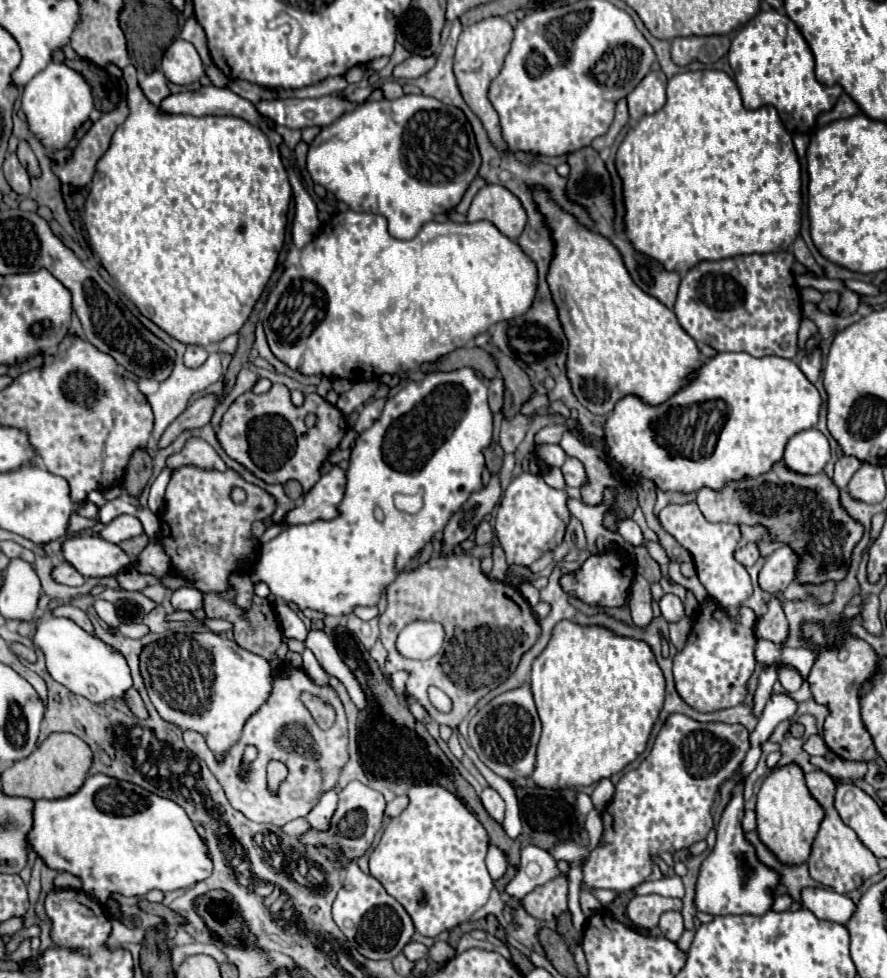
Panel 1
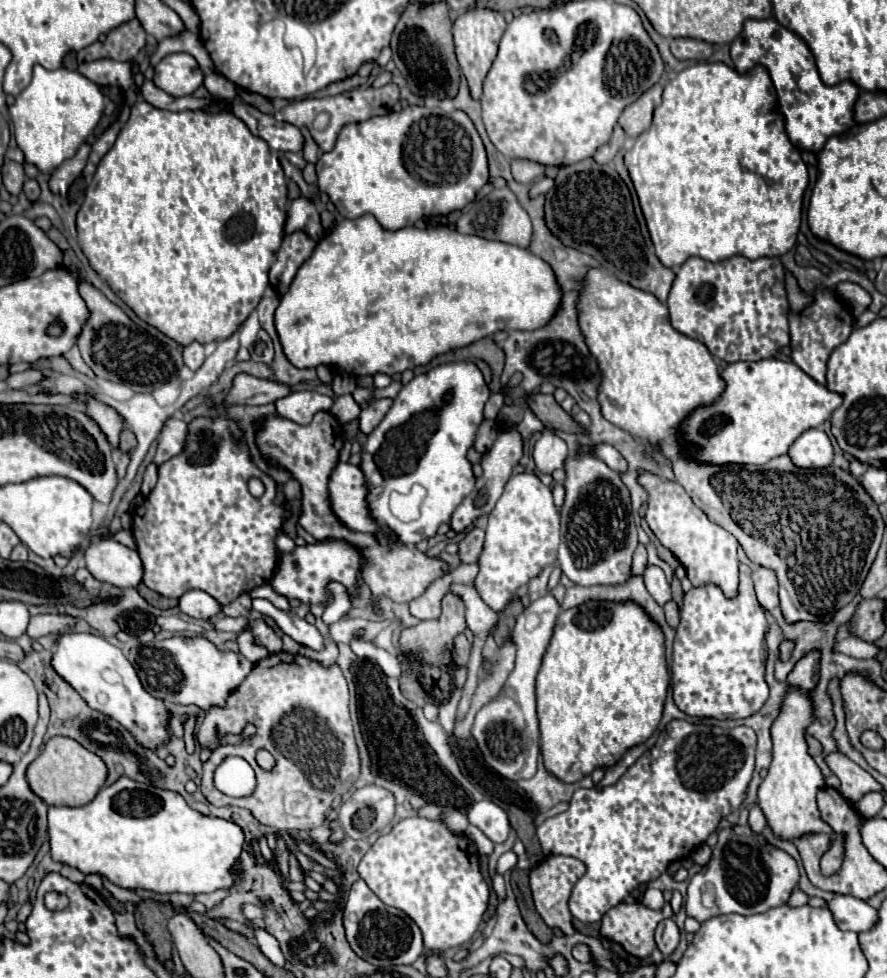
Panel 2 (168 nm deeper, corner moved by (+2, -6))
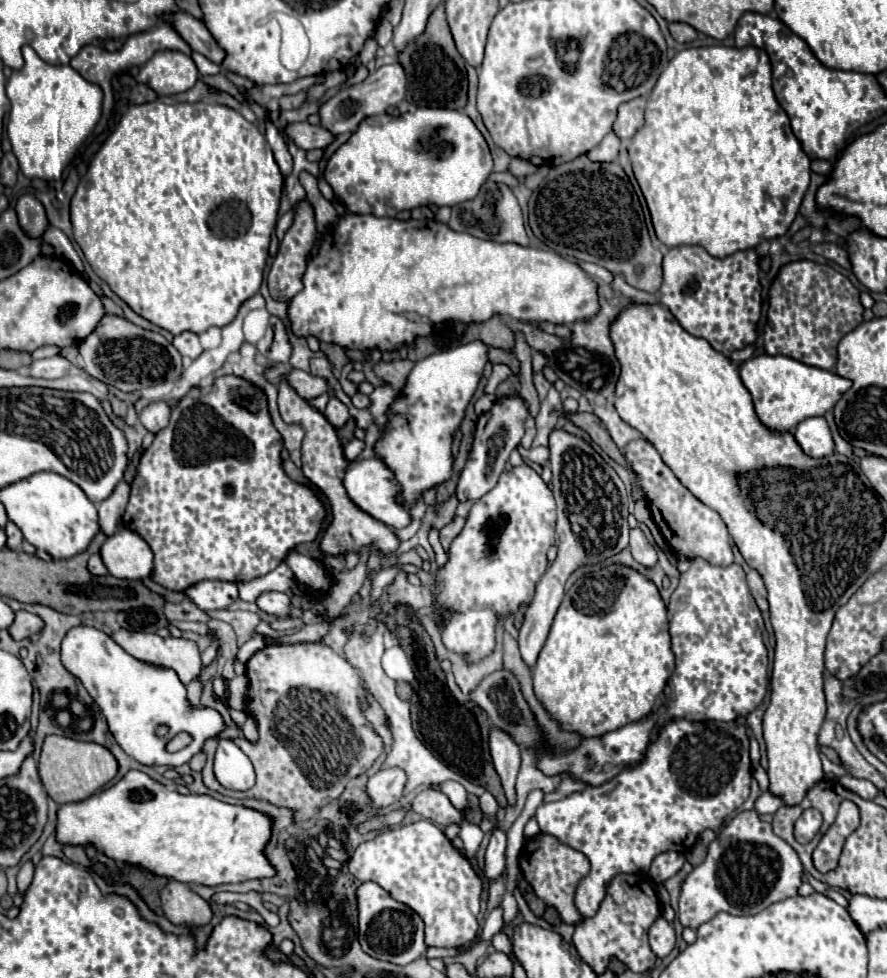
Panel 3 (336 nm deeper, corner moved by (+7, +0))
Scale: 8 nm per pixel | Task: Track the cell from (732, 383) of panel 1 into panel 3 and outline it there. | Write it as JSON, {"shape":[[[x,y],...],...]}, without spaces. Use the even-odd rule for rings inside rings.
{"shape":[[[757,356],[741,364],[741,378],[753,396],[759,420],[775,432],[793,430],[801,420],[823,416],[833,410],[837,400],[849,390],[851,382],[839,374],[815,366],[807,366],[789,356]]]}

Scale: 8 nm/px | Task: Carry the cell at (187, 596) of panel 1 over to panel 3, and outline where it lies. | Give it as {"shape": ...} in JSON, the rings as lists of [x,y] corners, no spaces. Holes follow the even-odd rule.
{"shape":[[[205,580],[187,590],[187,596],[201,608],[201,610],[221,610],[229,608],[237,598],[237,584],[235,582],[221,582],[221,580]]]}

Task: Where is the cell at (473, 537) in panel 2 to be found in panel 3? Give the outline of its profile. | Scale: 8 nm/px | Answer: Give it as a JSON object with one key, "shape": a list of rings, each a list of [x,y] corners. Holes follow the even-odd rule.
{"shape":[[[455,516],[449,524],[445,524],[443,528],[441,528],[441,534],[439,534],[439,540],[441,540],[441,544],[443,544],[443,548],[447,550],[449,548],[449,544],[451,544],[451,540],[461,532],[461,528],[463,528],[463,524],[465,524],[465,518],[459,518],[459,516]]]}

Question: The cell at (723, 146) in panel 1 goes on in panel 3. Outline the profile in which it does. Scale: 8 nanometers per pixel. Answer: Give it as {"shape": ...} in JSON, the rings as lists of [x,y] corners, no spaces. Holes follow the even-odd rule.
{"shape":[[[703,46],[703,48],[685,48],[677,52],[667,68],[661,72],[653,92],[647,98],[647,110],[645,110],[645,126],[633,136],[629,144],[629,158],[633,162],[635,178],[643,190],[643,196],[647,200],[653,228],[657,232],[657,238],[665,246],[681,246],[681,244],[699,244],[703,246],[711,256],[725,258],[729,254],[735,254],[739,250],[751,250],[763,240],[771,240],[775,236],[783,236],[791,222],[795,220],[795,214],[801,206],[801,200],[809,188],[809,156],[805,150],[801,150],[801,142],[797,142],[793,130],[789,130],[789,116],[785,110],[781,110],[773,88],[771,88],[771,62],[765,50],[755,46],[745,48],[731,48],[731,46]]]}

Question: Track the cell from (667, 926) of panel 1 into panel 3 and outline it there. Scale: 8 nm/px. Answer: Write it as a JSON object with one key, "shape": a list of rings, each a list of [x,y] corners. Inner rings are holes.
{"shape":[[[661,916],[649,930],[649,944],[657,958],[665,958],[675,948],[675,930],[673,926]]]}

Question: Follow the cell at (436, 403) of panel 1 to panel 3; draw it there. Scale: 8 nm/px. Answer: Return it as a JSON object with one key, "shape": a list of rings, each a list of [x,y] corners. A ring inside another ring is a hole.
{"shape":[[[469,342],[419,360],[411,370],[401,396],[391,404],[385,436],[377,442],[375,450],[401,482],[403,492],[399,500],[407,506],[411,506],[427,488],[443,484],[451,476],[453,432],[459,430],[465,408],[483,376],[487,350],[489,346],[485,346],[485,342]]]}

